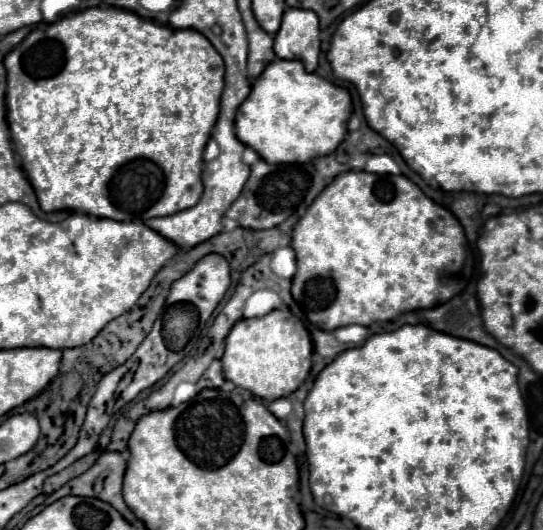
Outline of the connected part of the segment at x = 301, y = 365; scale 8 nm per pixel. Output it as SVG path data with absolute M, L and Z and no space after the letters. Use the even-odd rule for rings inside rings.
M287 307L275 309L257 319L237 321L225 343L221 357L225 379L265 401L289 397L309 375L313 343L301 319L297 319Z

